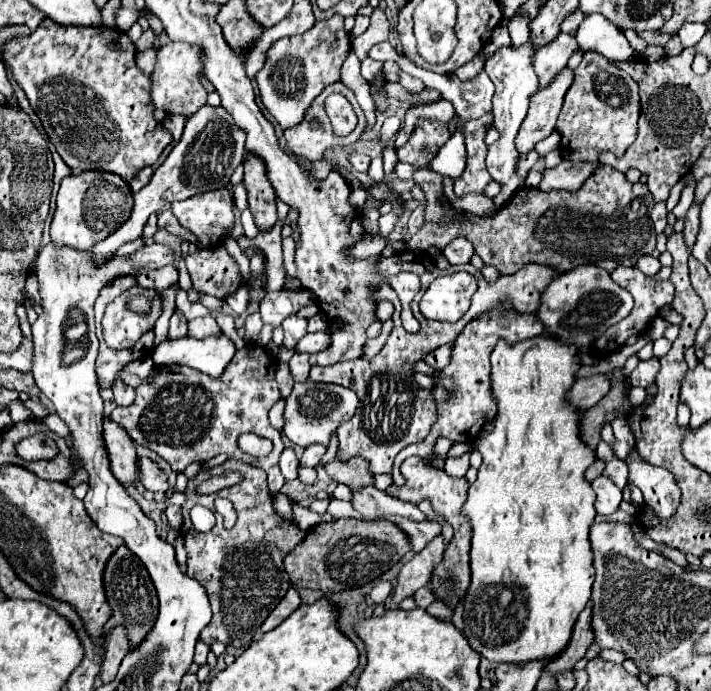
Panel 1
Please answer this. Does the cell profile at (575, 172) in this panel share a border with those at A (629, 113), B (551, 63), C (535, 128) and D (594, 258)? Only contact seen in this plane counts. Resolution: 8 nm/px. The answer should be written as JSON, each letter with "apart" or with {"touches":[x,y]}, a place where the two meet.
{"A":{"touches":[580,162]},"B":"apart","C":"apart","D":{"touches":[568,189]}}

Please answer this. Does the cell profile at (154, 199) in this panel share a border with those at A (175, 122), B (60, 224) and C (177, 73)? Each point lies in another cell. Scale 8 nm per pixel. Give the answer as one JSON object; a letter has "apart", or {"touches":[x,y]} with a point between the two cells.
{"A":{"touches":[183,128]},"B":{"touches":[118,227]},"C":{"touches":[197,110]}}

